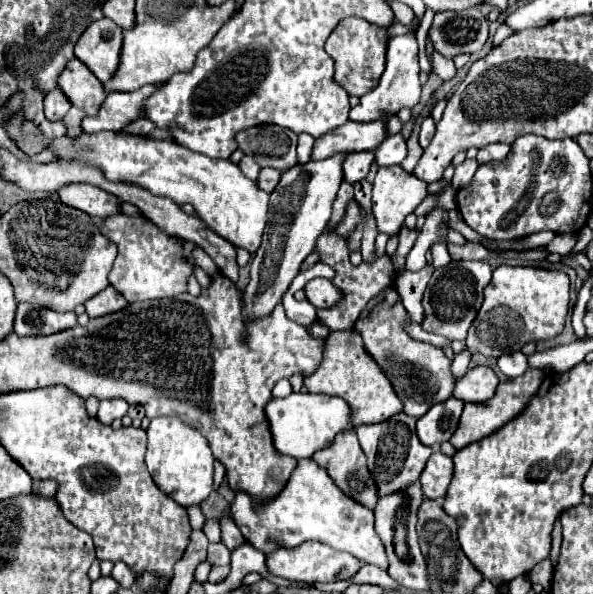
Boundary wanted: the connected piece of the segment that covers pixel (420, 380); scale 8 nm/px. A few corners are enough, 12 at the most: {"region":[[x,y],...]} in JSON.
{"region":[[395,282],[353,330],[405,404],[421,418],[451,398],[443,350],[405,330]]}

